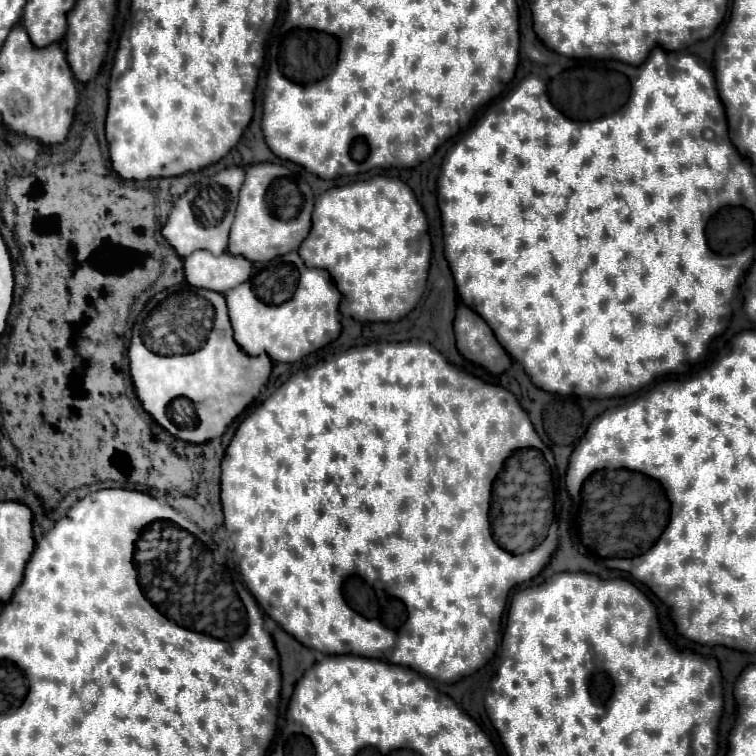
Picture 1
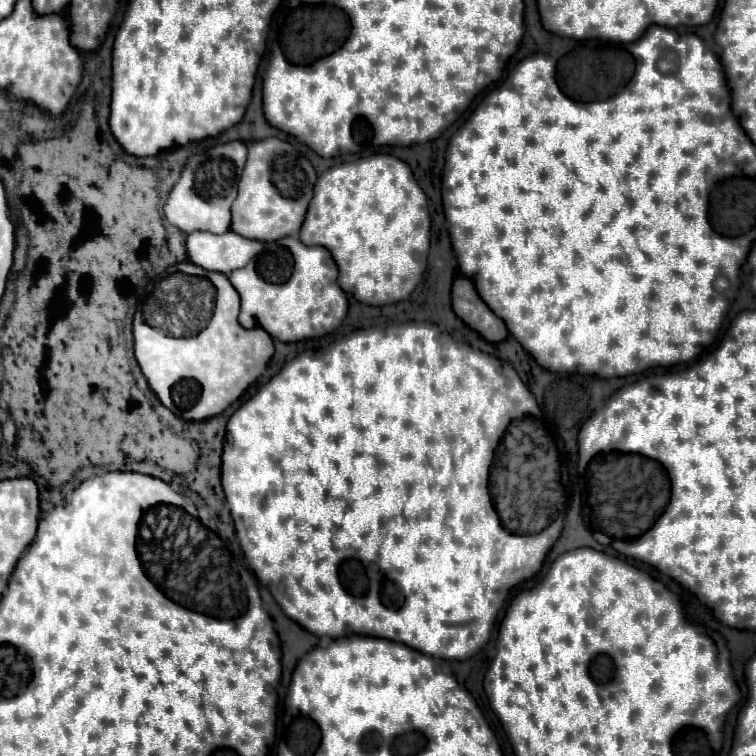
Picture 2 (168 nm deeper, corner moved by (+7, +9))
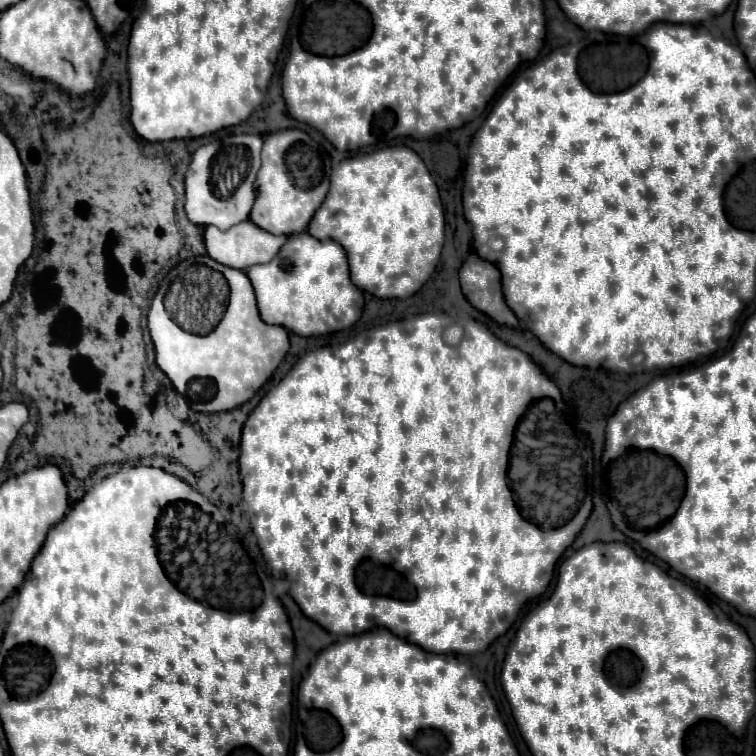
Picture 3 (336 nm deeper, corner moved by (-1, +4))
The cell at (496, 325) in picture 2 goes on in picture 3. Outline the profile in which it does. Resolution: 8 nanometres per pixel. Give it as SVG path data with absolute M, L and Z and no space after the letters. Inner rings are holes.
M470 253L460 269L460 283L466 299L476 309L480 309L500 325L518 325L516 315L512 313L512 309L508 309L504 301L500 271L496 269L496 265L478 257L476 253Z

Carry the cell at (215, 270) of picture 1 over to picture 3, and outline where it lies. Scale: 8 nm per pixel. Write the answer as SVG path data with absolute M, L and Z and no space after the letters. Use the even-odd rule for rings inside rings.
M248 219L240 221L240 225L232 225L226 231L210 225L210 227L206 227L206 233L204 233L208 255L218 263L224 263L228 267L242 269L242 271L246 271L248 267L252 267L256 263L272 261L272 257L276 257L276 253L280 251L280 247L284 245L286 239L288 239L288 235L272 235L272 233L260 229L258 225L252 225L252 221L248 221Z

